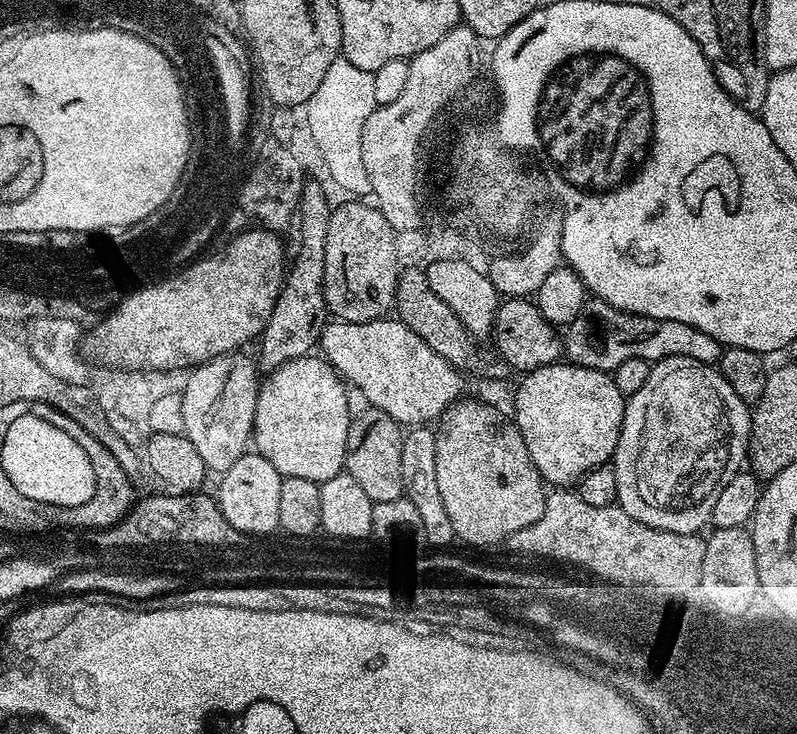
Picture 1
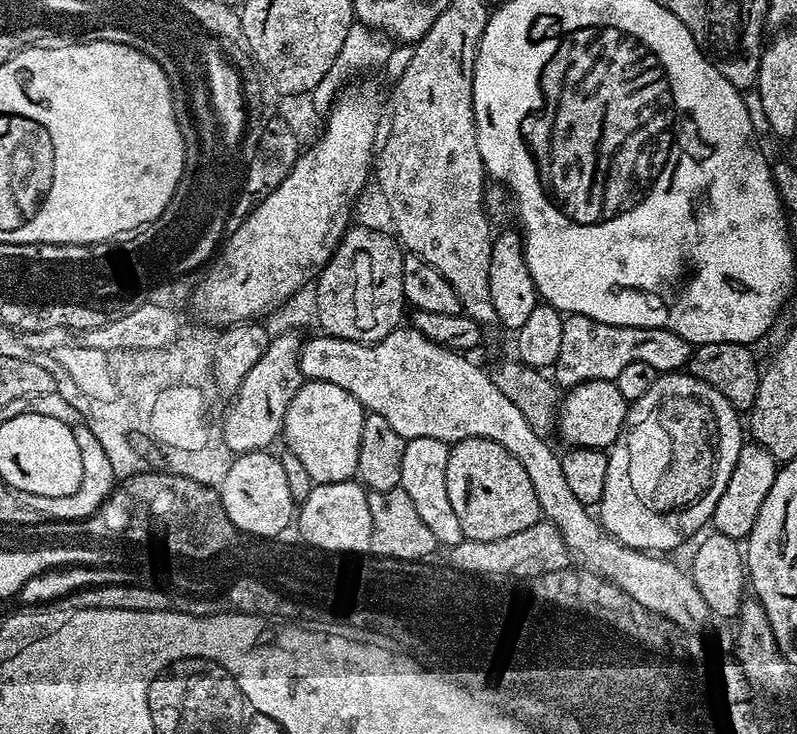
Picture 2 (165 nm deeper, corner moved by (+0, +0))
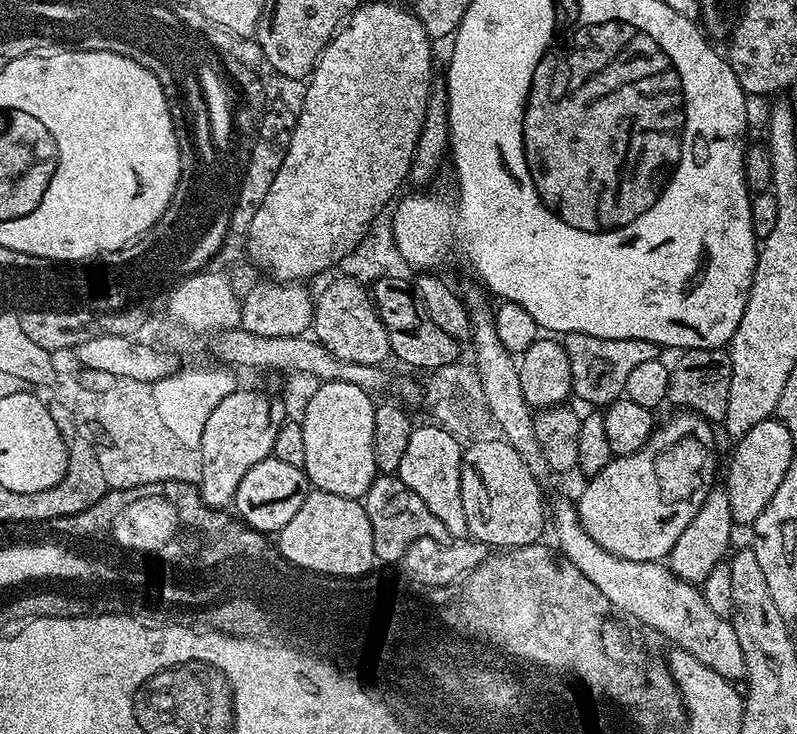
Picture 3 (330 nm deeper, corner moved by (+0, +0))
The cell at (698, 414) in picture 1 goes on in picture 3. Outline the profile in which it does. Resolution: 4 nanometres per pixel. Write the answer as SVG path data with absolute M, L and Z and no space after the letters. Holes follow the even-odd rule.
M680 410L675 414L677 416L670 417L661 428L660 425L653 427L651 434L648 435L647 442L637 452L629 456L615 457L608 463L606 470L602 470L597 476L591 477L585 483L588 485L580 492L580 500L577 499L575 501L576 512L580 515L580 522L586 530L586 534L590 534L590 538L602 550L606 550L618 558L626 558L634 562L663 561L670 554L674 542L678 542L678 537L682 534L682 530L686 530L686 526L690 526L690 518L694 518L694 514L698 514L698 510L702 508L702 502L706 502L708 495L714 491L715 484L712 483L716 480L716 436L712 433L713 425L696 412Z

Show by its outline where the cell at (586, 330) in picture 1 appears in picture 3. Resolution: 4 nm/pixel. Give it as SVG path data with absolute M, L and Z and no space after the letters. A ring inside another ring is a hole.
M570 332L562 343L570 360L571 395L585 400L588 406L607 406L624 396L626 378L642 362L650 362L661 355L659 344L638 338L594 338L594 334Z

